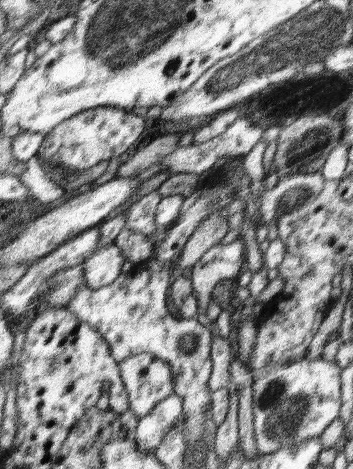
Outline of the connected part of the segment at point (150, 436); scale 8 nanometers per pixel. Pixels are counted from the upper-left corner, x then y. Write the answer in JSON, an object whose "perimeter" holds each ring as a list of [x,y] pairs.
{"perimeter":[[[172,394],[158,402],[152,411],[138,421],[134,435],[140,452],[156,452],[162,439],[175,426],[178,416],[182,414],[183,402],[180,396]]]}

